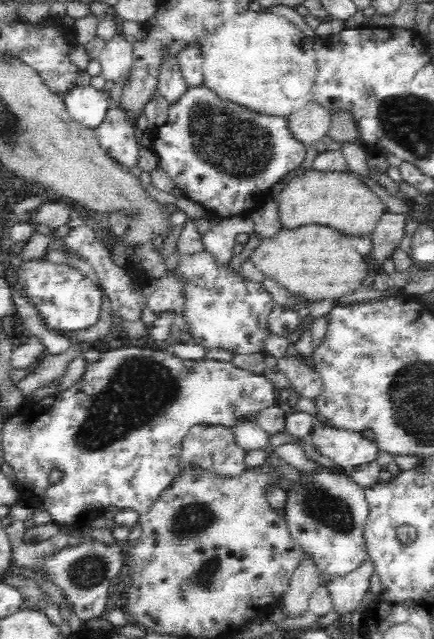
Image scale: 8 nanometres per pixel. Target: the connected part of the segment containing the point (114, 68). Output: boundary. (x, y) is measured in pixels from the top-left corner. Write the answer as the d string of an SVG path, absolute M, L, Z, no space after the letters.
M120 31L105 41L99 61L106 81L119 86L127 78L133 66L132 46Z

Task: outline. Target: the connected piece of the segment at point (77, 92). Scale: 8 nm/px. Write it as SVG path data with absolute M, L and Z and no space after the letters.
M88 85L69 89L65 105L74 122L94 130L105 119L108 109L112 106L112 100L109 93Z

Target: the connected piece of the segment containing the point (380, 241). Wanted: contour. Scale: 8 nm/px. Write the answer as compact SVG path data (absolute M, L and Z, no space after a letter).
M385 212L378 222L378 226L370 233L373 249L370 256L371 262L381 263L386 256L391 255L393 249L400 243L404 235L407 217L403 214Z

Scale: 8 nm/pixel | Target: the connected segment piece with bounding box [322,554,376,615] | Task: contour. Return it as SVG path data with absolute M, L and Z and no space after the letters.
M369 554L358 568L322 581L332 597L334 610L341 615L353 612L368 592L370 576L374 572L376 573L376 565L373 556Z

